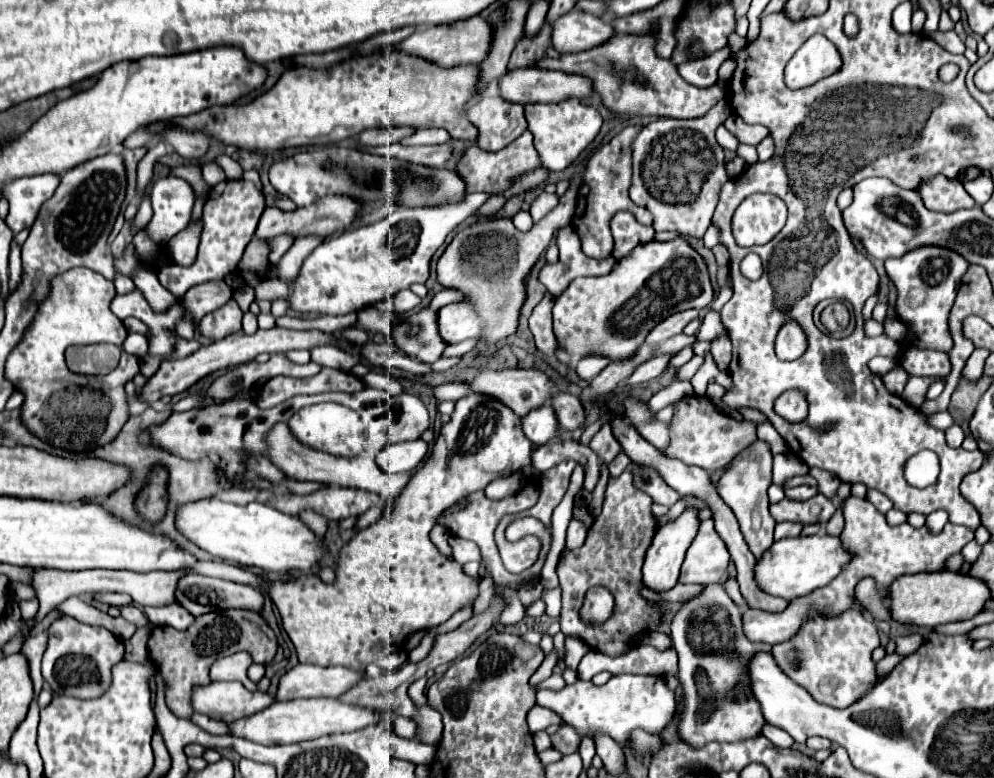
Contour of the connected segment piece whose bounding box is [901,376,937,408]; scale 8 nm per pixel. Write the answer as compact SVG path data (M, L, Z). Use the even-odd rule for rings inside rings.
M909 376L901 398L903 398L905 402L909 402L911 406L921 408L923 398L925 398L925 390L929 388L929 384L931 384L933 380L937 380L937 378L929 378L929 376Z

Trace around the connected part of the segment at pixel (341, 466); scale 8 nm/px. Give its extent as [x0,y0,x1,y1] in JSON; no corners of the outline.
[267,424,417,510]

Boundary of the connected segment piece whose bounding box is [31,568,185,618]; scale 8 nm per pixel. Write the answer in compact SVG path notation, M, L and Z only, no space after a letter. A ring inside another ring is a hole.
M35 568L31 574L31 586L39 598L39 616L47 616L57 604L71 596L85 596L85 594L97 594L97 592L123 592L133 598L133 602L141 606L167 606L173 602L173 592L177 586L179 576L183 576L185 570L179 572L147 572L137 574L129 570L81 570L81 572L67 572L67 570L53 570L53 568Z

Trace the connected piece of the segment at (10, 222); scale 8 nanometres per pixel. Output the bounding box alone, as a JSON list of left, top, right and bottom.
[3,174,59,234]

